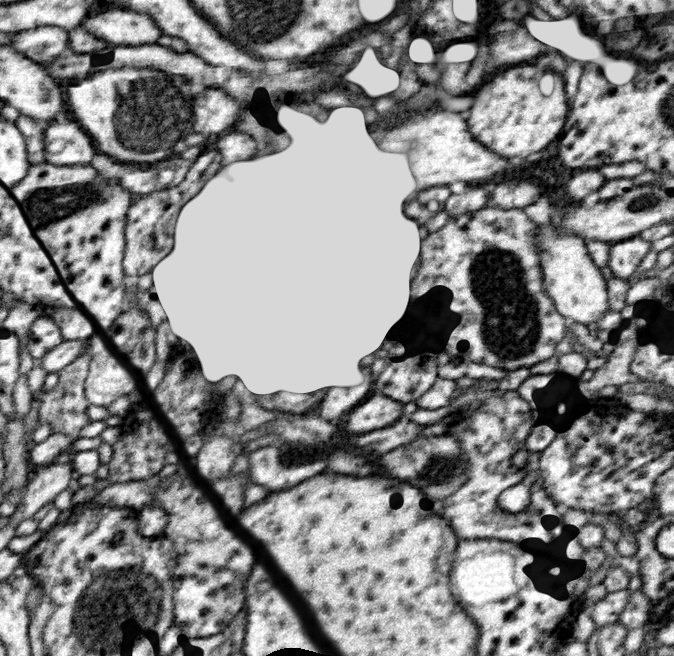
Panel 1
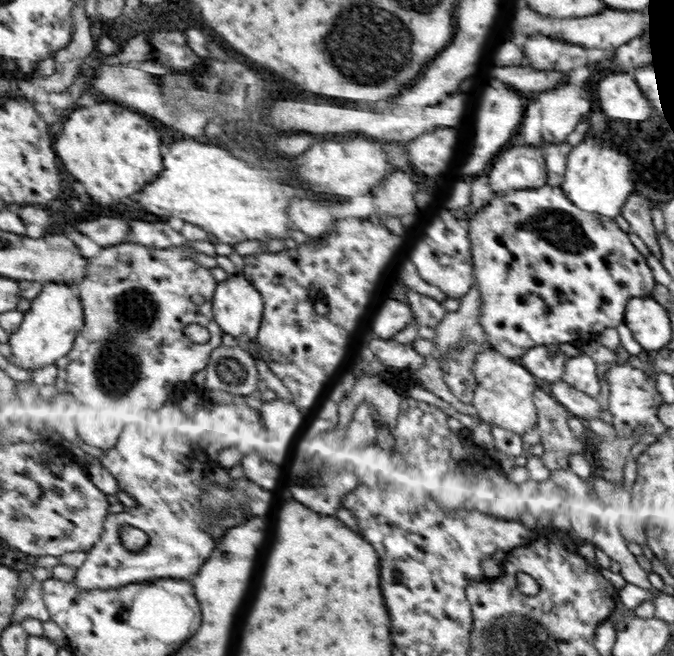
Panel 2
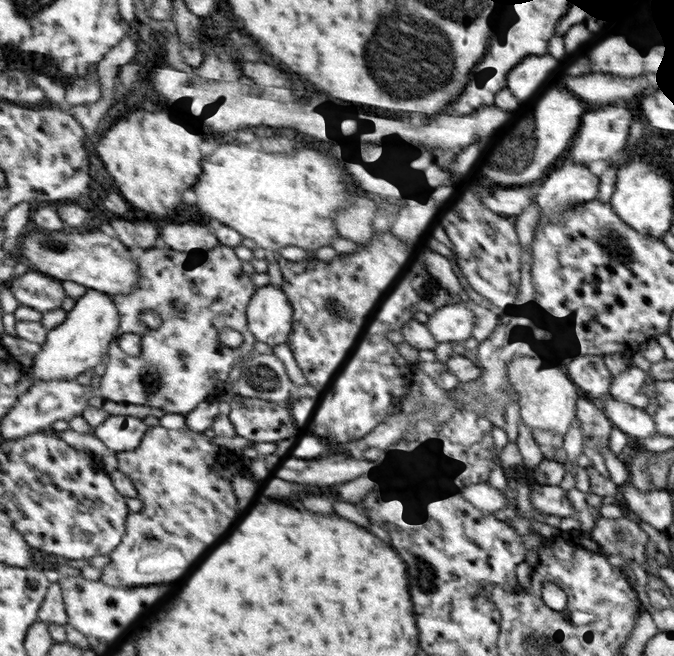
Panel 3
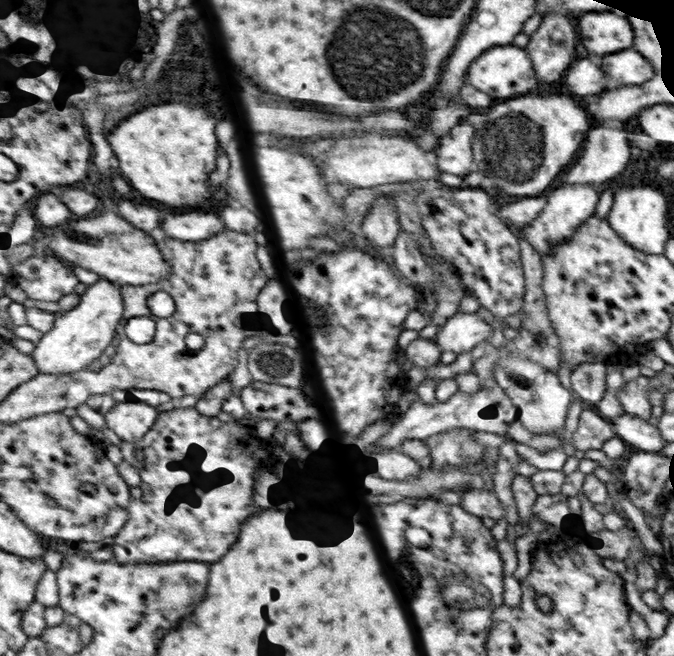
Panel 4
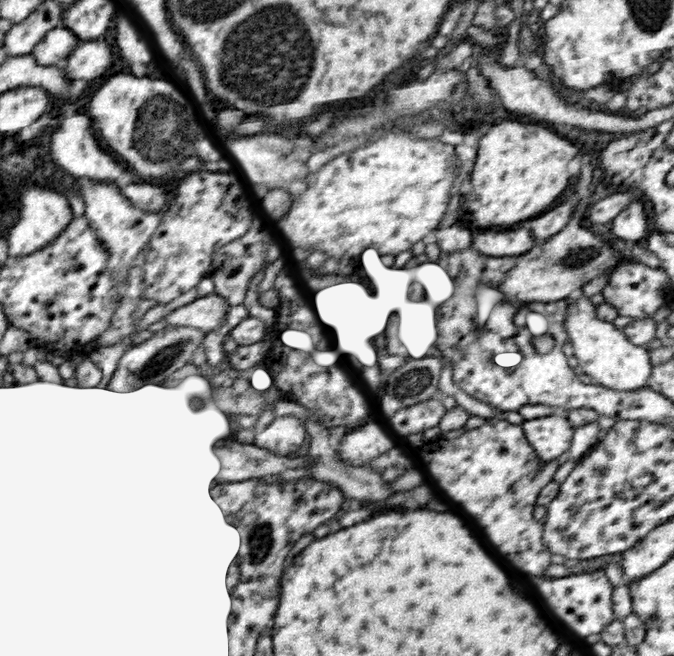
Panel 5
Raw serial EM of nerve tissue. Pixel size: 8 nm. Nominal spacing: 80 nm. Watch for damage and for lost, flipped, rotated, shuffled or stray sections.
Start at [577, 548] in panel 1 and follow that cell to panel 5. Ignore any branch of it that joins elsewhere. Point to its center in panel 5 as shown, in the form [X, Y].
[472, 498]

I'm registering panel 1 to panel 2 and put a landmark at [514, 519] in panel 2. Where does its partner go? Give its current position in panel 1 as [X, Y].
[128, 479]

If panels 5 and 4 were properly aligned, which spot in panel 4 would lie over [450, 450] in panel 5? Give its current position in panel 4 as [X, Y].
[230, 432]

